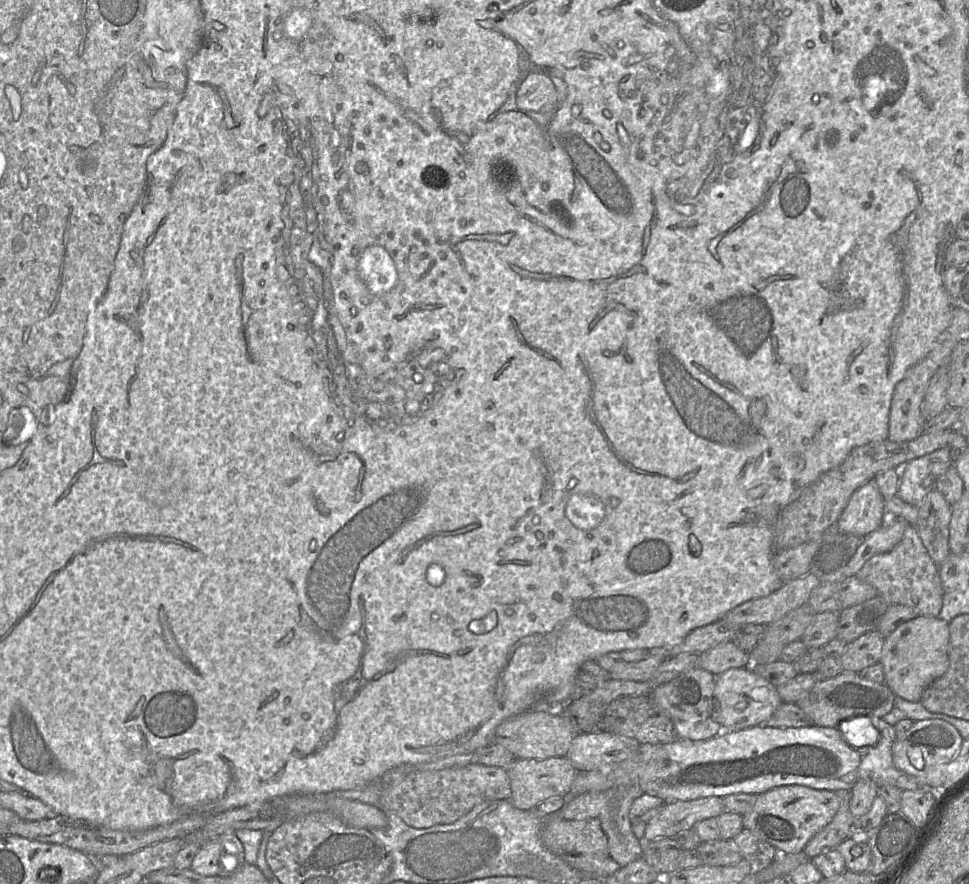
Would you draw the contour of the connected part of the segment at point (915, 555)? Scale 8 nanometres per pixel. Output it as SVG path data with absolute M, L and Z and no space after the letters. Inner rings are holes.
M913 525L906 527L903 538L892 550L871 557L855 576L873 586L890 605L909 606L918 616L938 617L940 613L943 589L939 566L929 556Z

